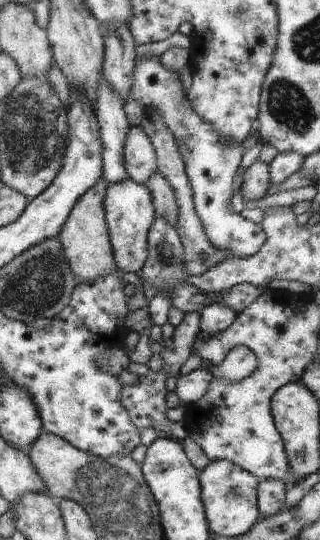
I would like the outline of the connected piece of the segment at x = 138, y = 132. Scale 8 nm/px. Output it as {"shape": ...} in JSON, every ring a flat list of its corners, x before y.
{"shape":[[141,125,130,127,123,155,127,175,133,181,145,185,147,179,158,172,158,157,155,155,154,144]]}

